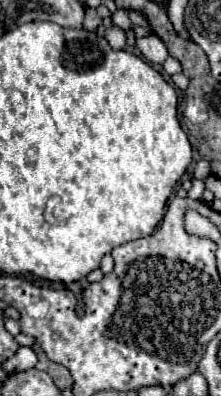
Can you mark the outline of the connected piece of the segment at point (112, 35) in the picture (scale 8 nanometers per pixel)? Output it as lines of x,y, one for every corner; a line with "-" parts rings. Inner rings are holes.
112,25
112,27
106,31
106,39
108,39
108,43
110,43
110,47
112,47
114,51
126,49
126,33
124,33
122,29
118,29
118,27

